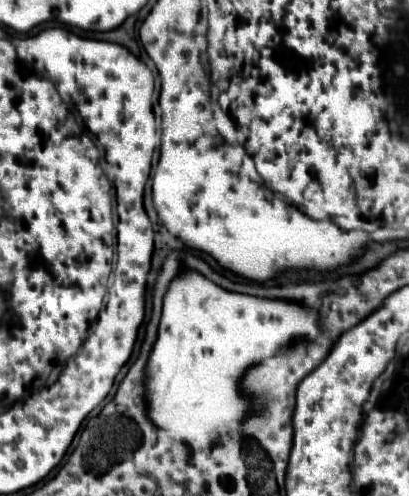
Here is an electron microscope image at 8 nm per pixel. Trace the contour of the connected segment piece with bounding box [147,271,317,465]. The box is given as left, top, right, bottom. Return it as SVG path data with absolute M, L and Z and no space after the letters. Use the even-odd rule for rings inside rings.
M193 271L181 273L177 279L173 279L165 295L159 337L147 363L147 405L151 421L161 429L179 435L179 439L191 447L191 465L195 465L217 443L221 443L223 431L233 421L243 419L249 411L249 399L239 391L243 373L263 359L275 355L297 337L307 335L307 329L313 329L315 323L315 311L301 303L231 293L211 283L203 275L197 275Z

